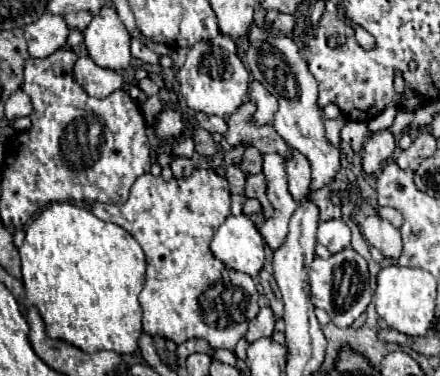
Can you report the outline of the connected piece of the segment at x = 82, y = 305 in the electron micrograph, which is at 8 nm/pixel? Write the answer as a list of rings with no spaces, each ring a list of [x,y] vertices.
[[[70,201],[55,202],[28,225],[26,239],[18,251],[22,259],[26,305],[40,311],[48,337],[72,343],[86,353],[106,349],[126,355],[138,349],[138,337],[142,333],[138,295],[146,279],[146,259],[140,243],[128,231],[98,219],[86,207],[78,207]]]

